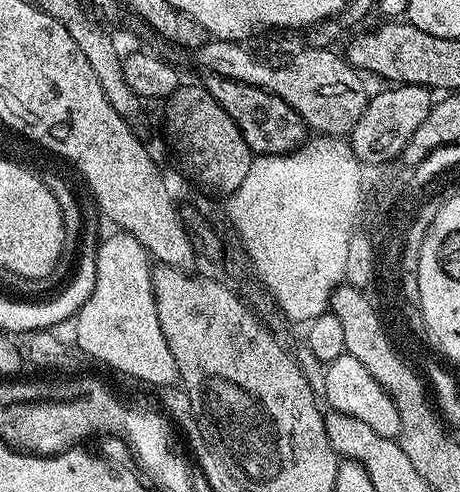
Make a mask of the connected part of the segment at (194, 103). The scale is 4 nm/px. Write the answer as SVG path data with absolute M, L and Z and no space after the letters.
M182 84L164 102L165 133L173 149L189 164L193 177L205 189L213 193L228 195L243 183L247 170L253 162L254 153L243 139L243 131L235 127L235 119L219 107L219 103L205 90L204 84Z

